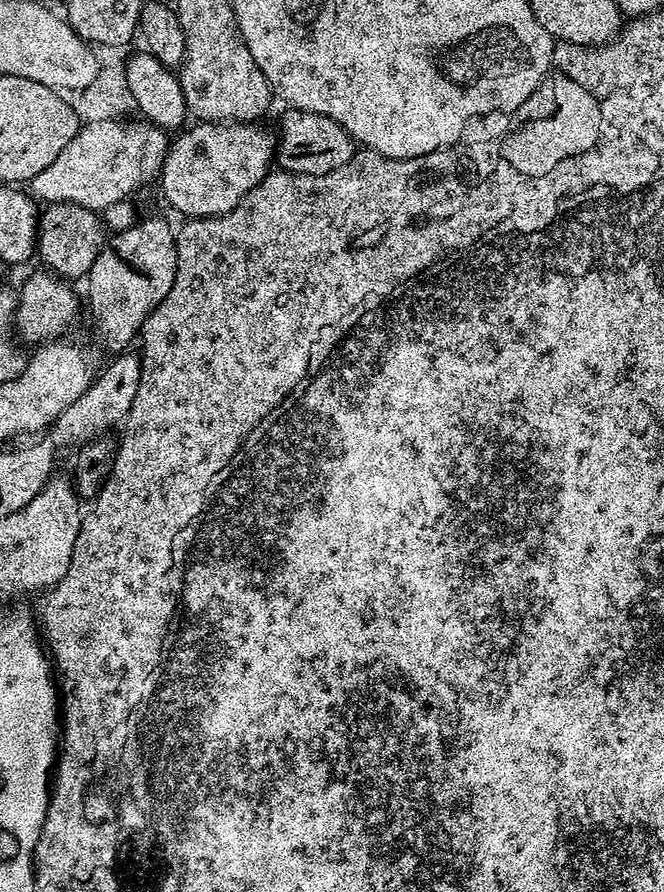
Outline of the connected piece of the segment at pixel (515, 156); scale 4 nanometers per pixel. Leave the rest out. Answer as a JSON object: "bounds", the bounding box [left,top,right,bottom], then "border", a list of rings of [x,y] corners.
{"bounds":[502,76,602,176],"border":[[[545,76],[534,94],[530,94],[530,98],[516,109],[514,116],[520,121],[505,138],[502,155],[514,170],[518,170],[518,174],[545,176],[566,158],[589,152],[596,146],[602,122],[601,101],[597,97],[595,100],[578,81],[571,80],[576,78],[568,76]]]}

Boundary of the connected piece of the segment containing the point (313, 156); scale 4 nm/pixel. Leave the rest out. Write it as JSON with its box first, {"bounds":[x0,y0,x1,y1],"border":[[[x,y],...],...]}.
{"bounds":[278,110,358,176],"border":[[[288,110],[280,120],[278,131],[278,164],[285,172],[294,172],[297,176],[302,174],[330,174],[355,156],[358,145],[334,118],[326,118],[322,114]]]}

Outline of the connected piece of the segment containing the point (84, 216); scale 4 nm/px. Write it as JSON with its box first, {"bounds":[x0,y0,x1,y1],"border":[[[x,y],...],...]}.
{"bounds":[36,204,106,282],"border":[[[49,204],[39,213],[36,252],[45,269],[69,282],[87,277],[90,266],[98,258],[106,243],[103,219],[77,204]]]}

